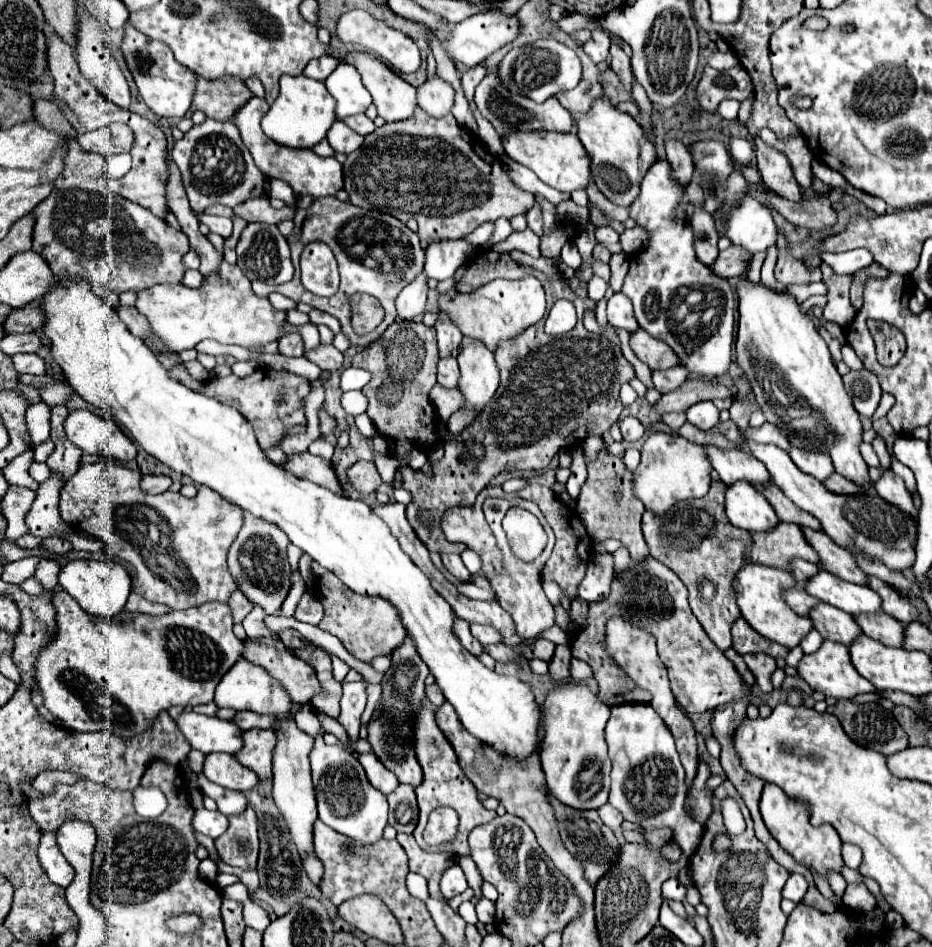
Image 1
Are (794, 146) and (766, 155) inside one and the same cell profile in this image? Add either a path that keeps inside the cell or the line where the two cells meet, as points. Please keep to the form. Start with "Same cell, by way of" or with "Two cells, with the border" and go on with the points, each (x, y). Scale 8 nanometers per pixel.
Two cells, with the border (757, 135), (765, 143), (778, 149), (778, 152), (783, 153), (789, 159), (795, 179), (803, 192)

